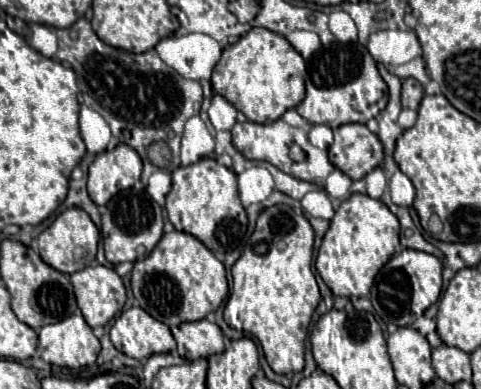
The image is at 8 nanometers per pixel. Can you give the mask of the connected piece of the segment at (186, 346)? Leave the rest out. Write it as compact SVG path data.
M209 320L183 322L172 331L177 343L177 351L187 360L209 358L225 348L225 336L221 328Z

